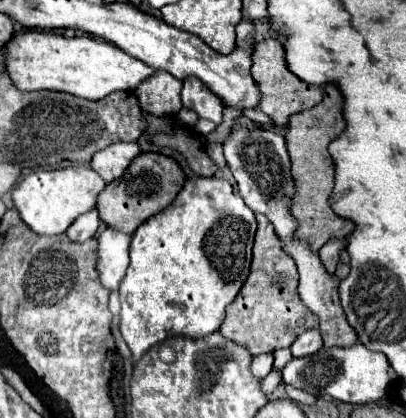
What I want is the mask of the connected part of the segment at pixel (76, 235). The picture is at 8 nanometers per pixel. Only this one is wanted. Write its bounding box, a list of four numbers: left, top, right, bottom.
[66,210,100,242]

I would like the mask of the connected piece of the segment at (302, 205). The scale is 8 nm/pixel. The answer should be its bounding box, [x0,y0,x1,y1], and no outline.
[284,84,354,252]

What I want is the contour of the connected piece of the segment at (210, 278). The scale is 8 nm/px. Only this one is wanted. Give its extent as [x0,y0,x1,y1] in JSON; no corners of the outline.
[120,176,254,362]

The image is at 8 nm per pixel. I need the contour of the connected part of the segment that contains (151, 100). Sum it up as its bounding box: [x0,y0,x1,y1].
[134,72,182,118]

